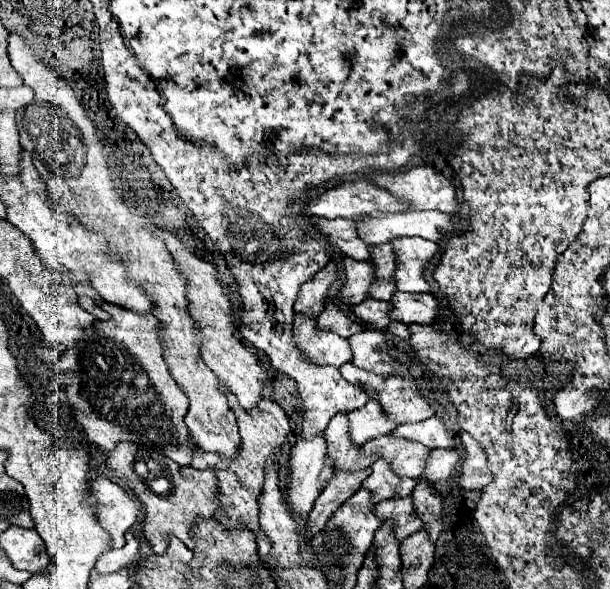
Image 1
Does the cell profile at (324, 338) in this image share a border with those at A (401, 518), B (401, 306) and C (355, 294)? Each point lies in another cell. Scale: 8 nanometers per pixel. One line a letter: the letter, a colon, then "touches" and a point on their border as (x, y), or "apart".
A: apart
B: apart
C: apart

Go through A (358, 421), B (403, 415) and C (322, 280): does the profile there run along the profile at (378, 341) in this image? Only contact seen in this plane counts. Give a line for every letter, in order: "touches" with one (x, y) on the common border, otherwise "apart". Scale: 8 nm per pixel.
A: apart
B: touches (372, 372)
C: apart

